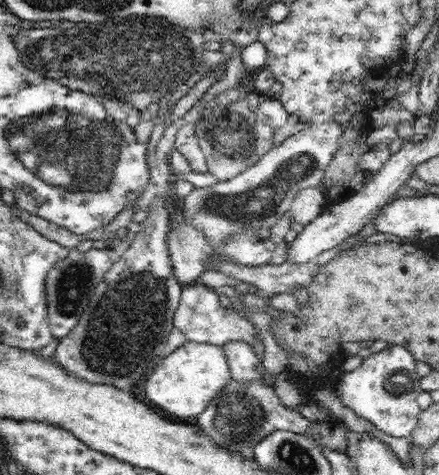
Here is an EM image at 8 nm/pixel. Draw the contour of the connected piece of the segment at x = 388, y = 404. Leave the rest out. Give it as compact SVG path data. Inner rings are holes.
M403 345L373 353L357 370L346 372L338 384L340 401L359 418L372 422L379 430L397 437L408 437L420 413L416 398L421 391L415 370L416 358Z

